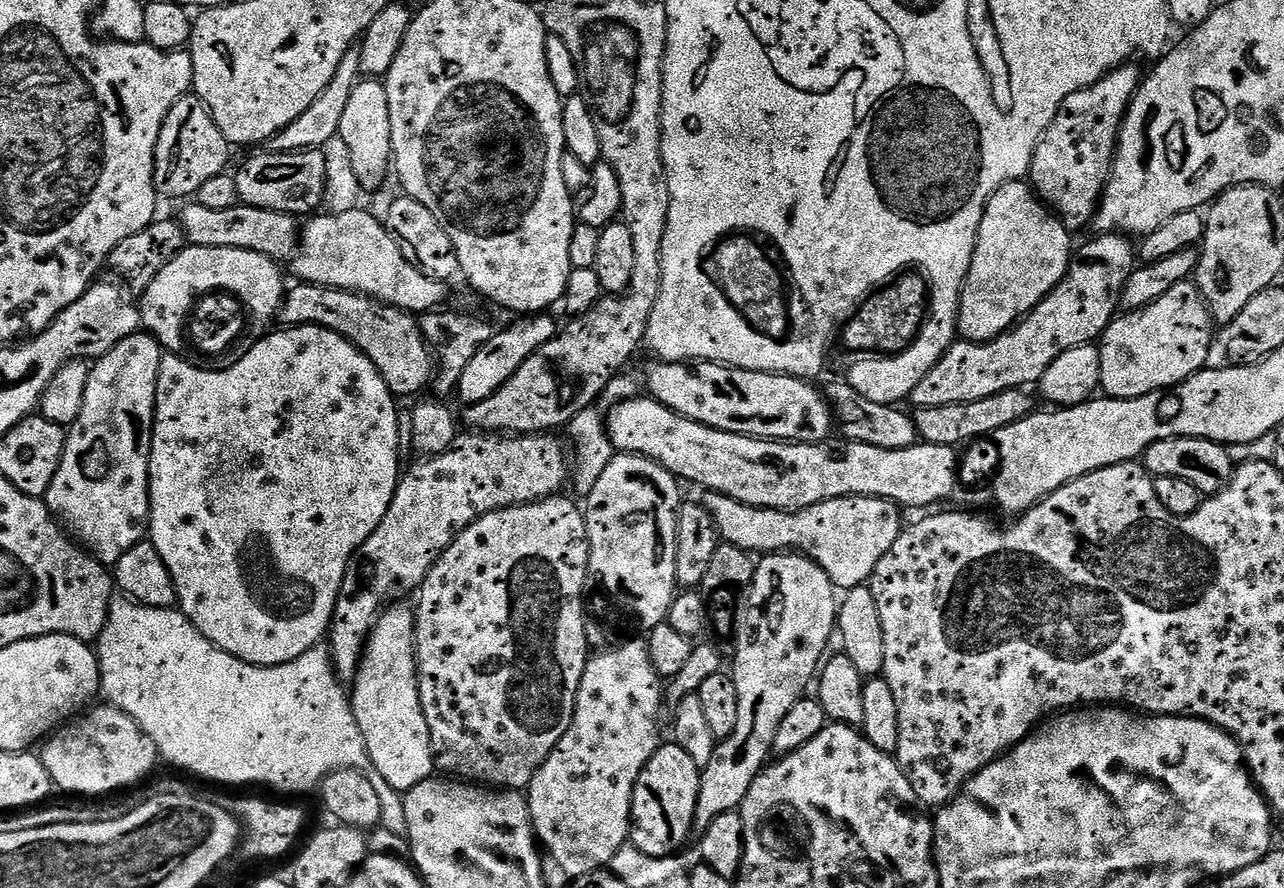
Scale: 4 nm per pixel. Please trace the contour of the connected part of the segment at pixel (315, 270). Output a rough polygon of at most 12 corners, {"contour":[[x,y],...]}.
{"contour":[[359,206],[316,214],[290,260],[305,284],[413,314],[449,285],[410,266]]}

